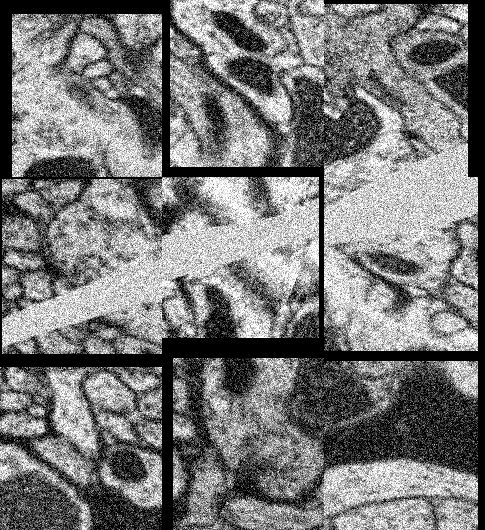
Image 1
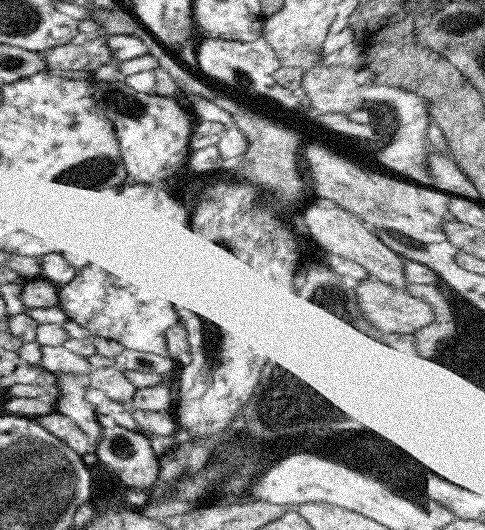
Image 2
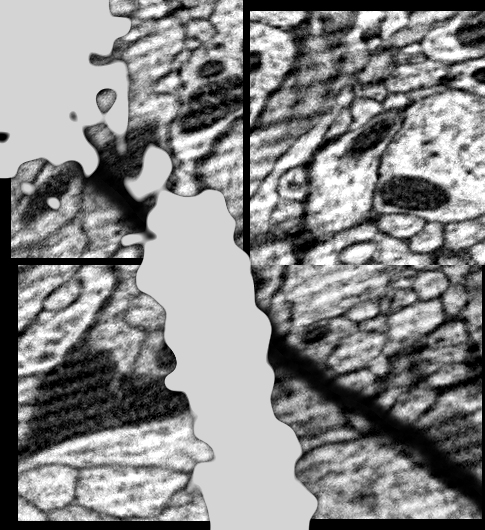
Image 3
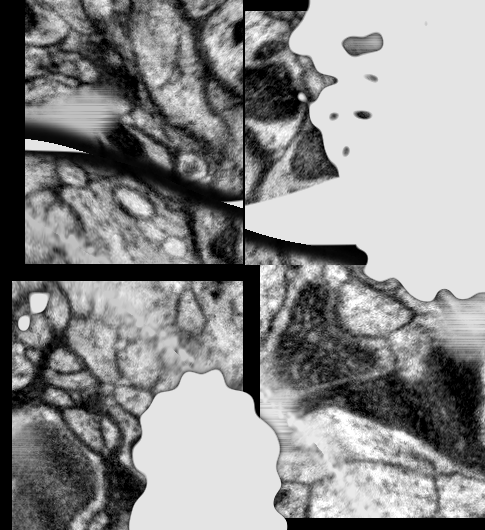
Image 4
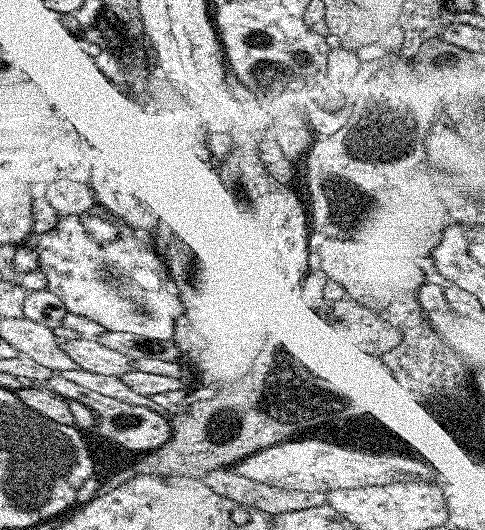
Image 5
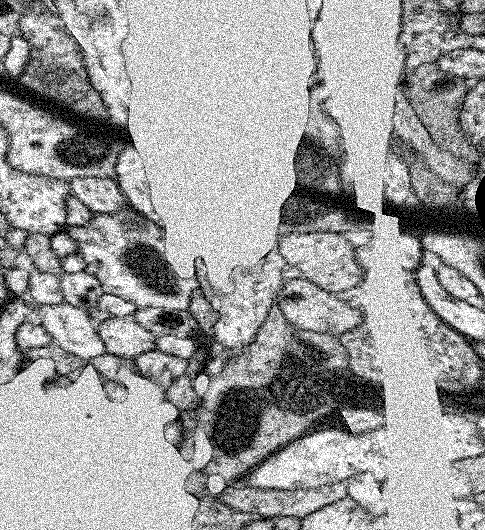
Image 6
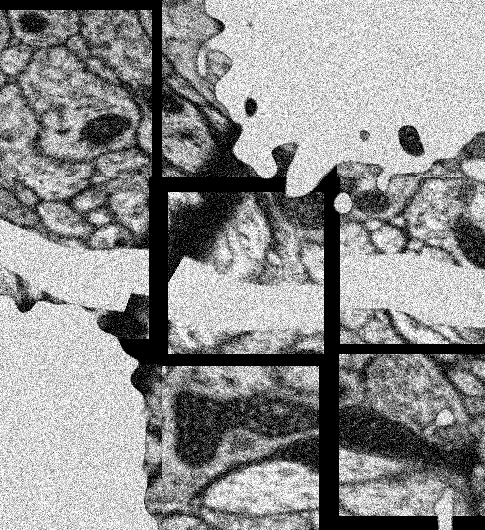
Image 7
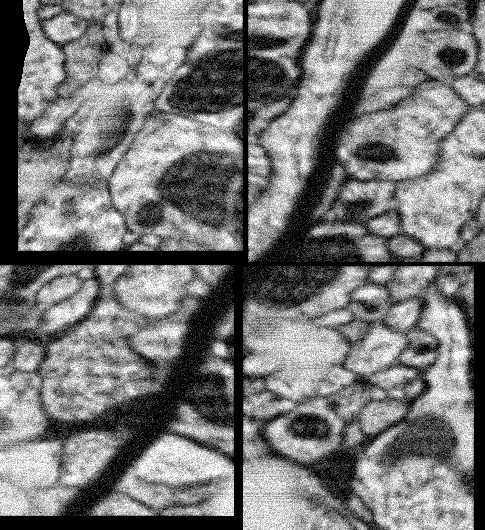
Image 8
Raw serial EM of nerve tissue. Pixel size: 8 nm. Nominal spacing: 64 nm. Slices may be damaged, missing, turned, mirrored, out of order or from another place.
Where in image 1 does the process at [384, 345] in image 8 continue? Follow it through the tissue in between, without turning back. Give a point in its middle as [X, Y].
[50, 344]

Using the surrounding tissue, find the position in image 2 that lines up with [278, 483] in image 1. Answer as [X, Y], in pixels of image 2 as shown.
[223, 487]

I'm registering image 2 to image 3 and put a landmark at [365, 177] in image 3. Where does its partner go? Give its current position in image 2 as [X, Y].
[135, 144]

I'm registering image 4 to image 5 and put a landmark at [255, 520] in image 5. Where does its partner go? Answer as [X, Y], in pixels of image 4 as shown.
[298, 493]

